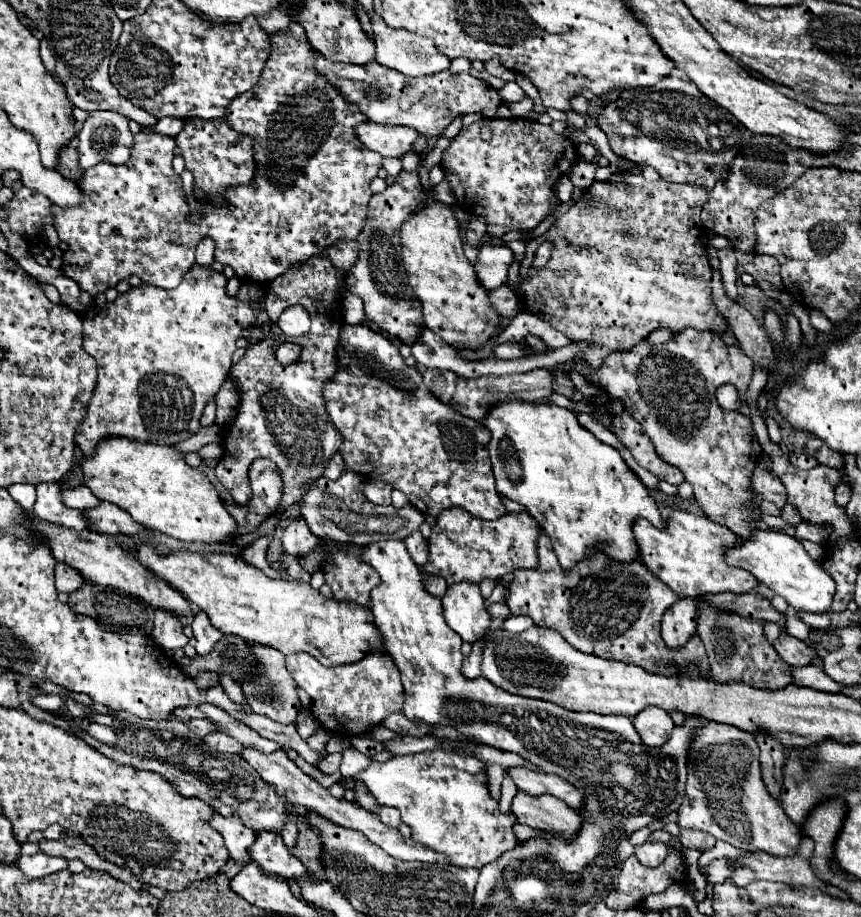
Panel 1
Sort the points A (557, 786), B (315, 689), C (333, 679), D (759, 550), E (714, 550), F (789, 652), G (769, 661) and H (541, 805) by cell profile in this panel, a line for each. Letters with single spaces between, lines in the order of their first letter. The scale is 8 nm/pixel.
A
B C
D
E
F
G
H

